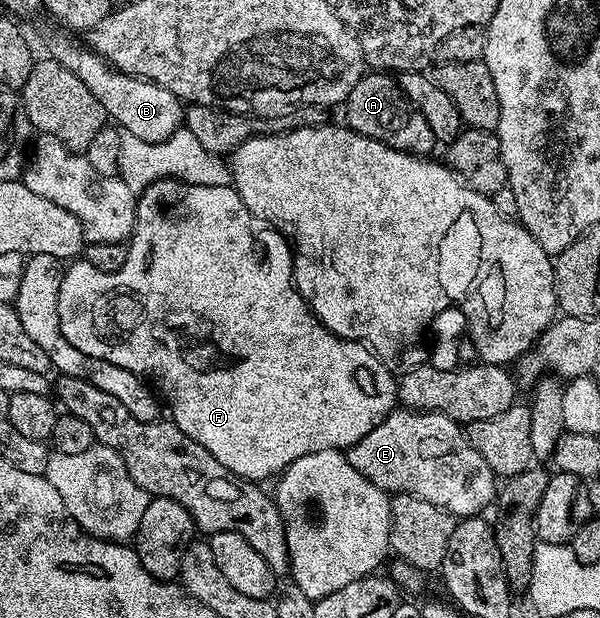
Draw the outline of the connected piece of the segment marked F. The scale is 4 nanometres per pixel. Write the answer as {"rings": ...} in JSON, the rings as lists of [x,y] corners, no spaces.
{"rings":[[[156,181],[145,191],[137,195],[137,212],[133,233],[127,240],[129,252],[123,269],[115,273],[99,273],[83,257],[70,262],[64,268],[59,285],[59,329],[79,353],[87,353],[91,357],[99,357],[103,361],[111,361],[111,365],[119,365],[131,373],[140,375],[159,392],[164,406],[171,414],[171,421],[191,441],[203,445],[219,465],[223,465],[240,479],[250,481],[272,480],[280,476],[299,457],[307,457],[307,453],[315,453],[323,449],[339,451],[355,446],[375,425],[379,425],[398,406],[398,380],[388,366],[382,363],[364,343],[353,339],[344,339],[331,333],[317,320],[302,295],[297,292],[297,284],[293,282],[293,251],[288,238],[280,235],[273,225],[261,225],[255,222],[253,214],[243,205],[236,189],[228,187],[212,188],[211,185],[193,186],[178,181]]]}

